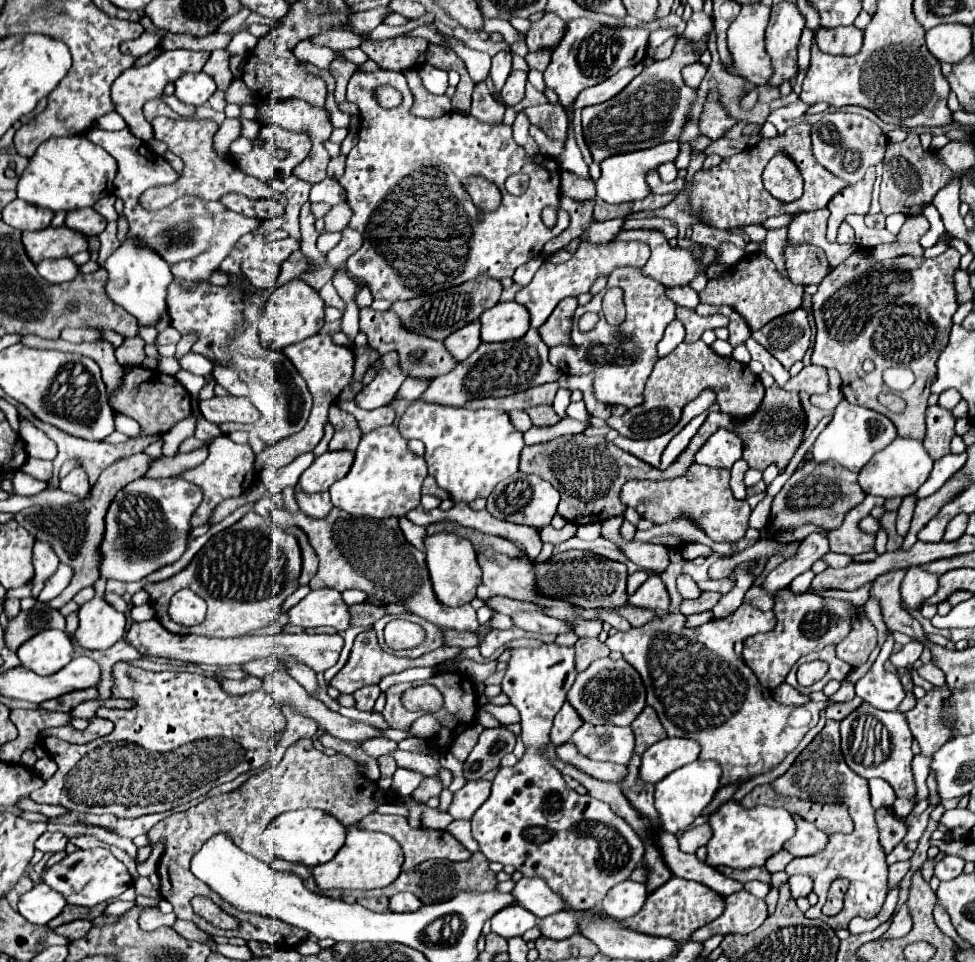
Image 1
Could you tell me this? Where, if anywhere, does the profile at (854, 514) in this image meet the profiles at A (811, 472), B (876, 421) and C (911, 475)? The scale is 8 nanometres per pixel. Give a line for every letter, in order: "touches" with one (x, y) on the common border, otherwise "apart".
A: touches (846, 513)
B: apart
C: touches (876, 495)

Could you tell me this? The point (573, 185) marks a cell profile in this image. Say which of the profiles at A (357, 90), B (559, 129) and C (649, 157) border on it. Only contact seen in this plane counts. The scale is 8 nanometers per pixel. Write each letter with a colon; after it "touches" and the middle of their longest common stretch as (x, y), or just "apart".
A: touches (559, 183)
B: apart
C: touches (595, 190)

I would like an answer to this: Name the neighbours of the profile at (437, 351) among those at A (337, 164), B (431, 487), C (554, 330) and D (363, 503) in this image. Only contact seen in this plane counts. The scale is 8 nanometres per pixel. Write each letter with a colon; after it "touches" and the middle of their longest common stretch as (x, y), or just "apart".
A: apart
B: apart
C: apart
D: apart

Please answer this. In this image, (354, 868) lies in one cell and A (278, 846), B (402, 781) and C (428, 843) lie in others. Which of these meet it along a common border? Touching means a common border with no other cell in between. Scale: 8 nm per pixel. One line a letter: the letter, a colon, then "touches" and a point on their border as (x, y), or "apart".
A: touches (335, 853)
B: apart
C: touches (390, 837)

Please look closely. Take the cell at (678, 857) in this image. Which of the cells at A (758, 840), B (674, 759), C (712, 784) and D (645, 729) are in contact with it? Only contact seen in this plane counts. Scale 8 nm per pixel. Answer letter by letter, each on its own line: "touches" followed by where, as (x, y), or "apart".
A: touches (710, 864)
B: apart
C: touches (668, 831)
D: apart

